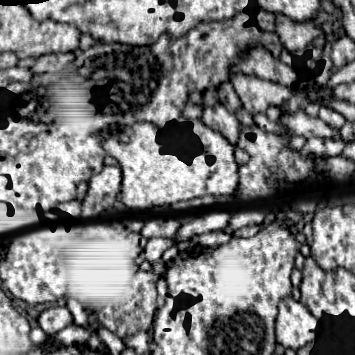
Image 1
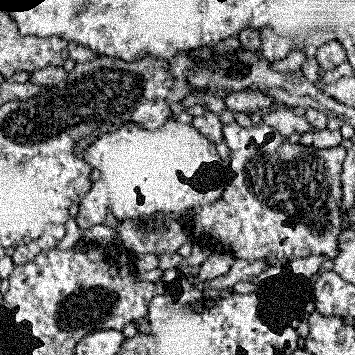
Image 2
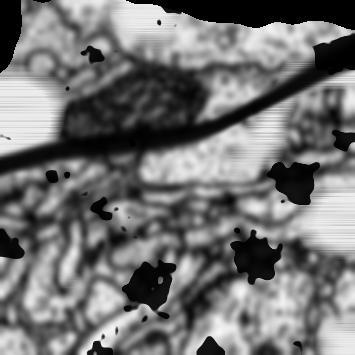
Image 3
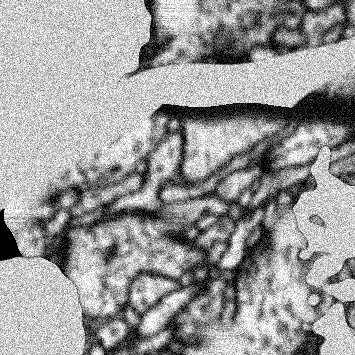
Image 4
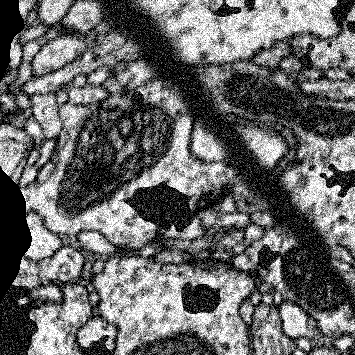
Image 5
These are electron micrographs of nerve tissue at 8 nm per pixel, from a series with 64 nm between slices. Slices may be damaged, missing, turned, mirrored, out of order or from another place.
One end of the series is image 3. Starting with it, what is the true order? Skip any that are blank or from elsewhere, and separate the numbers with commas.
3, 4, 1, 2, 5

